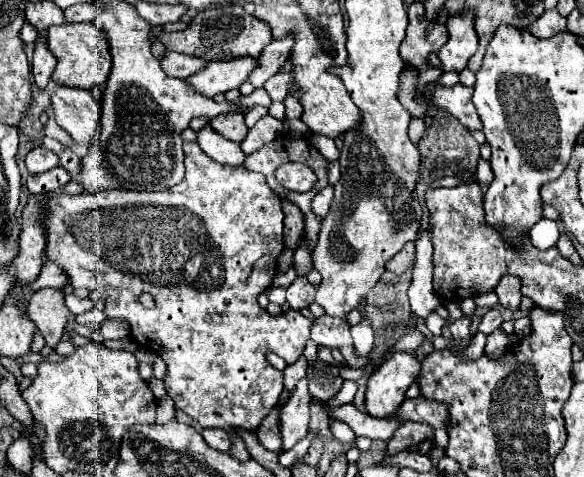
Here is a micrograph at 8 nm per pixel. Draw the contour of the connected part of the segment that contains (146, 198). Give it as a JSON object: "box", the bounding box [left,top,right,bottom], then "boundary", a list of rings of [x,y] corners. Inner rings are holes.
{"box":[44,141,310,433],"boundary":[[[184,141],[184,163],[186,163],[186,177],[174,185],[168,191],[158,191],[158,193],[148,193],[148,191],[102,191],[96,195],[72,195],[68,197],[66,193],[52,195],[46,199],[46,209],[44,209],[44,229],[46,229],[46,249],[44,257],[54,261],[58,267],[66,271],[70,277],[70,285],[74,289],[100,289],[104,295],[104,313],[108,319],[122,319],[130,323],[130,333],[136,343],[142,347],[150,347],[154,353],[158,353],[166,365],[168,373],[164,377],[166,393],[172,397],[174,407],[184,411],[188,417],[198,421],[204,429],[224,429],[226,433],[236,433],[240,429],[244,431],[256,431],[262,423],[262,419],[276,407],[284,385],[282,385],[282,371],[274,369],[266,361],[266,353],[276,353],[282,357],[288,365],[296,363],[298,357],[304,351],[306,339],[310,337],[310,319],[304,317],[300,312],[290,310],[282,315],[272,317],[266,309],[258,305],[258,295],[268,289],[274,277],[274,263],[278,255],[282,253],[282,231],[284,231],[284,213],[280,209],[280,199],[270,191],[264,175],[256,175],[252,171],[244,171],[244,167],[232,167],[232,165],[220,165],[214,159],[210,159],[196,141]],[[140,293],[150,293],[156,301],[154,309],[144,309],[138,301]]]}

